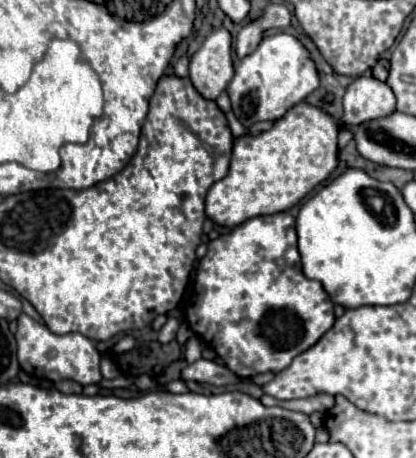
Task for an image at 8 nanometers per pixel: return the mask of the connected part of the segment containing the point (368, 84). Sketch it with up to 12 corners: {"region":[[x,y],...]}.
{"region":[[361,75],[343,95],[339,129],[393,113],[395,93]]}

